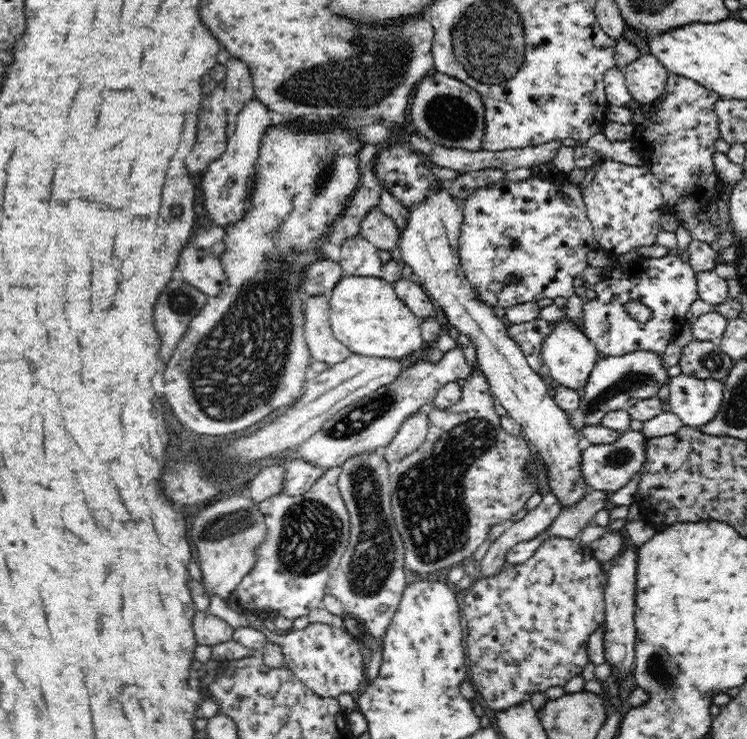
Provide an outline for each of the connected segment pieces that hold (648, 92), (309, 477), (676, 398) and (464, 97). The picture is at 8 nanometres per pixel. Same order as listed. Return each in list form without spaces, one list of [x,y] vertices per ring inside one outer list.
[[[641,56],[622,69],[634,105],[648,108],[665,94],[669,73],[653,56]]]
[[[292,458],[285,466],[285,480],[279,495],[302,496],[310,490],[319,477],[323,476],[324,472],[324,469],[315,468],[306,461]]]
[[[684,373],[670,377],[668,410],[688,427],[704,426],[718,414],[724,389],[721,380],[700,379]]]
[[[440,72],[429,74],[417,84],[409,109],[418,134],[432,142],[453,149],[464,148],[471,151],[483,149],[483,139],[486,136],[484,101],[477,89],[461,80]]]

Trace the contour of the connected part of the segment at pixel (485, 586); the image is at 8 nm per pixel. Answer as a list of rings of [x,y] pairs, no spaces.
[[[579,539],[548,540],[522,564],[505,566],[492,578],[480,578],[461,598],[468,681],[492,710],[504,710],[529,702],[535,692],[545,694],[552,686],[564,686],[591,662],[587,646],[589,636],[605,622],[604,591],[607,577],[602,566],[582,546]]]

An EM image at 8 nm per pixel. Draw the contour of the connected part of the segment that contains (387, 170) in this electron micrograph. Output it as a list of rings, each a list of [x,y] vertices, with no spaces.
[[[408,145],[382,147],[377,154],[375,173],[389,191],[406,207],[426,198],[438,179],[430,172],[432,162],[408,149]]]

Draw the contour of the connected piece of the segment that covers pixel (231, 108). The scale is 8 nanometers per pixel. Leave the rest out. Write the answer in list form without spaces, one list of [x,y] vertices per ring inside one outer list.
[[[238,58],[226,62],[226,86],[223,107],[226,114],[238,114],[248,100],[254,97],[254,83],[248,65]]]

